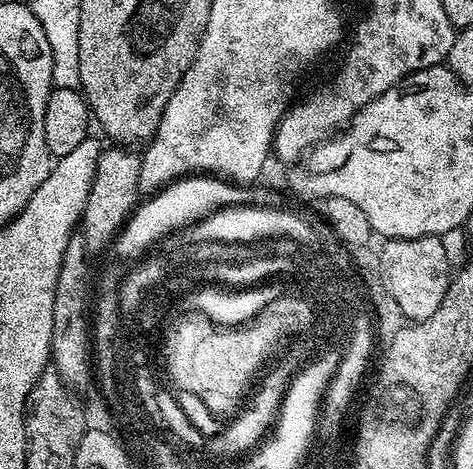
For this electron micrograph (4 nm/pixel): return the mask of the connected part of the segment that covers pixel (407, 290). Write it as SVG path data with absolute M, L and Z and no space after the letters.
M439 236L419 238L389 238L380 245L382 275L390 288L392 297L399 302L403 314L410 321L426 320L435 310L449 289L451 267L446 241Z

